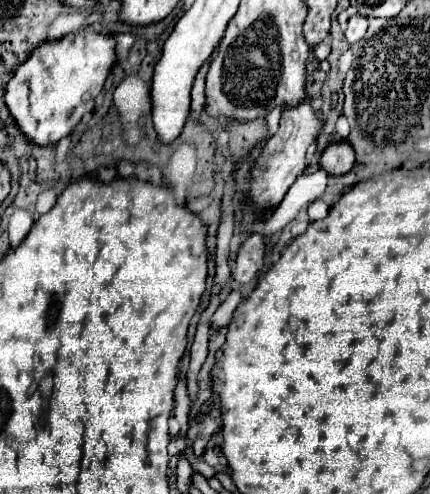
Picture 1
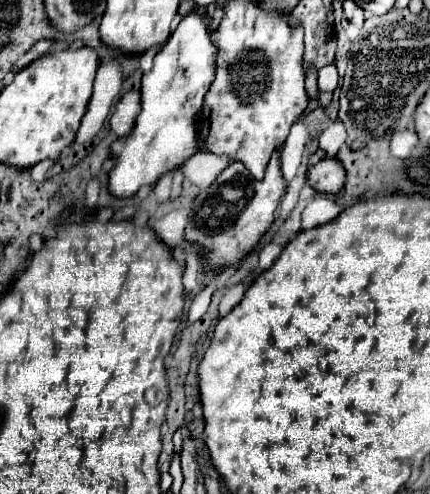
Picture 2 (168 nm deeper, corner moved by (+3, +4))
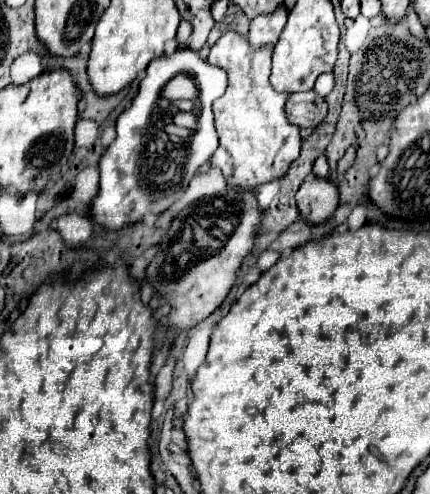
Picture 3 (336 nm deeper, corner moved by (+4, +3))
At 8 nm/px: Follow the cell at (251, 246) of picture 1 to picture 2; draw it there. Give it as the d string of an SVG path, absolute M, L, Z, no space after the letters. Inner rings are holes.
M213 279L213 283L209 283L209 287L205 287L201 293L195 295L195 299L191 303L191 309L189 309L189 315L187 315L187 323L189 325L195 323L195 321L199 321L205 315L205 311L209 307L209 301L211 301L211 295L213 295L213 291L217 287L217 281L219 279Z

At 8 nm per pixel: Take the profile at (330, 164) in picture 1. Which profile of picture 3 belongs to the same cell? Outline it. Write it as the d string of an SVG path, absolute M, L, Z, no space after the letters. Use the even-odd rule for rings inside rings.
M308 176L296 192L296 202L302 218L310 224L326 222L338 206L338 188L320 176Z

